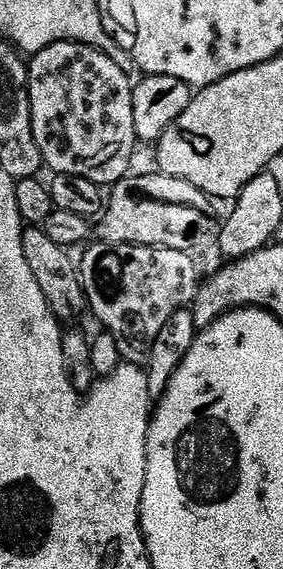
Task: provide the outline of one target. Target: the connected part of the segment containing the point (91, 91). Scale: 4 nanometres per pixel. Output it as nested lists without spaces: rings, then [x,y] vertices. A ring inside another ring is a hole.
[[[58,41],[30,58],[27,90],[31,96],[33,135],[44,166],[52,169],[53,174],[80,177],[100,187],[114,187],[132,172],[131,156],[137,138],[133,123],[133,81],[127,78],[127,71],[108,53],[78,41]]]

